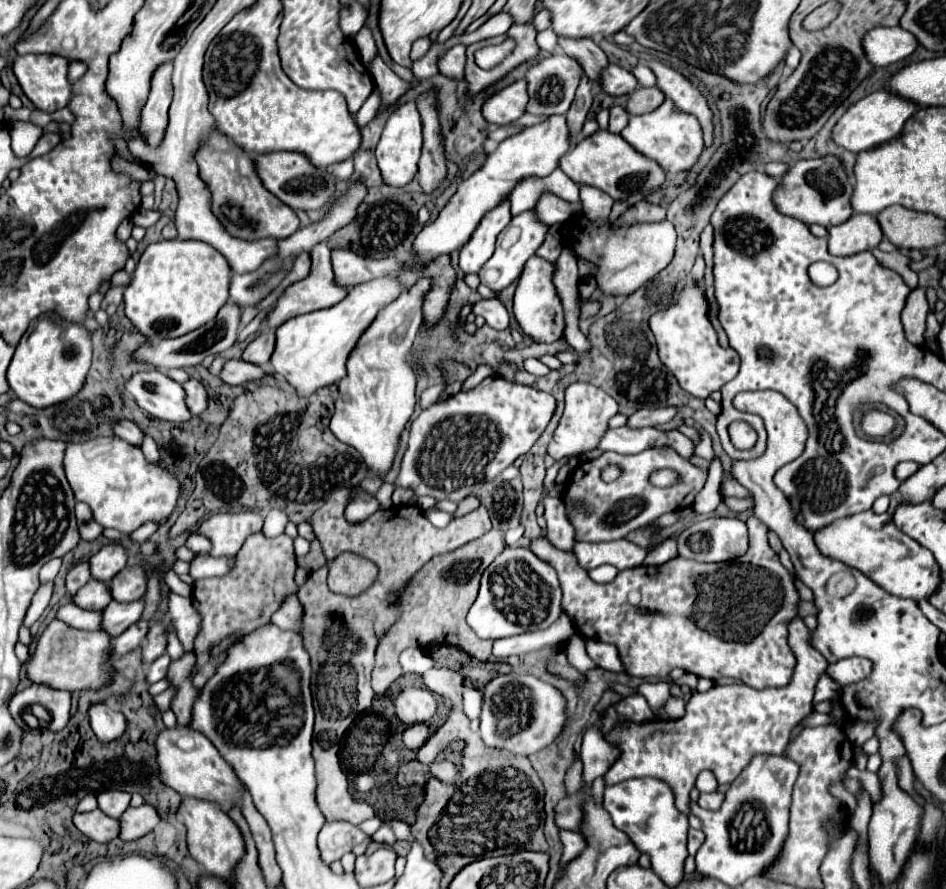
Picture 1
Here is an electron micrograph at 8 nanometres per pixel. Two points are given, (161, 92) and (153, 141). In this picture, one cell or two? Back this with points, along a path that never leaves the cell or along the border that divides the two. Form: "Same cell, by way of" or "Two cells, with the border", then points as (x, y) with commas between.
Same cell, by way of (154, 117)

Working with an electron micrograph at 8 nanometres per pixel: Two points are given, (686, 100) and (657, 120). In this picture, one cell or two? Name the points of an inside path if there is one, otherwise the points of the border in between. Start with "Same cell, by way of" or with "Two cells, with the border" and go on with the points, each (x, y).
Two cells, with the border (667, 98), (674, 101), (674, 103), (684, 113), (694, 115), (694, 117), (698, 119), (700, 125), (702, 126), (703, 138), (706, 147)

